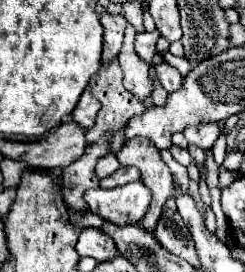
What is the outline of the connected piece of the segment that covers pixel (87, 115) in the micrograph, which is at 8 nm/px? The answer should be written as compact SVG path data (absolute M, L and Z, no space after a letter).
M86 89L72 113L72 119L74 121L80 121L82 127L90 129L94 125L94 119L96 119L96 113L100 111L100 103L94 99L94 95Z

